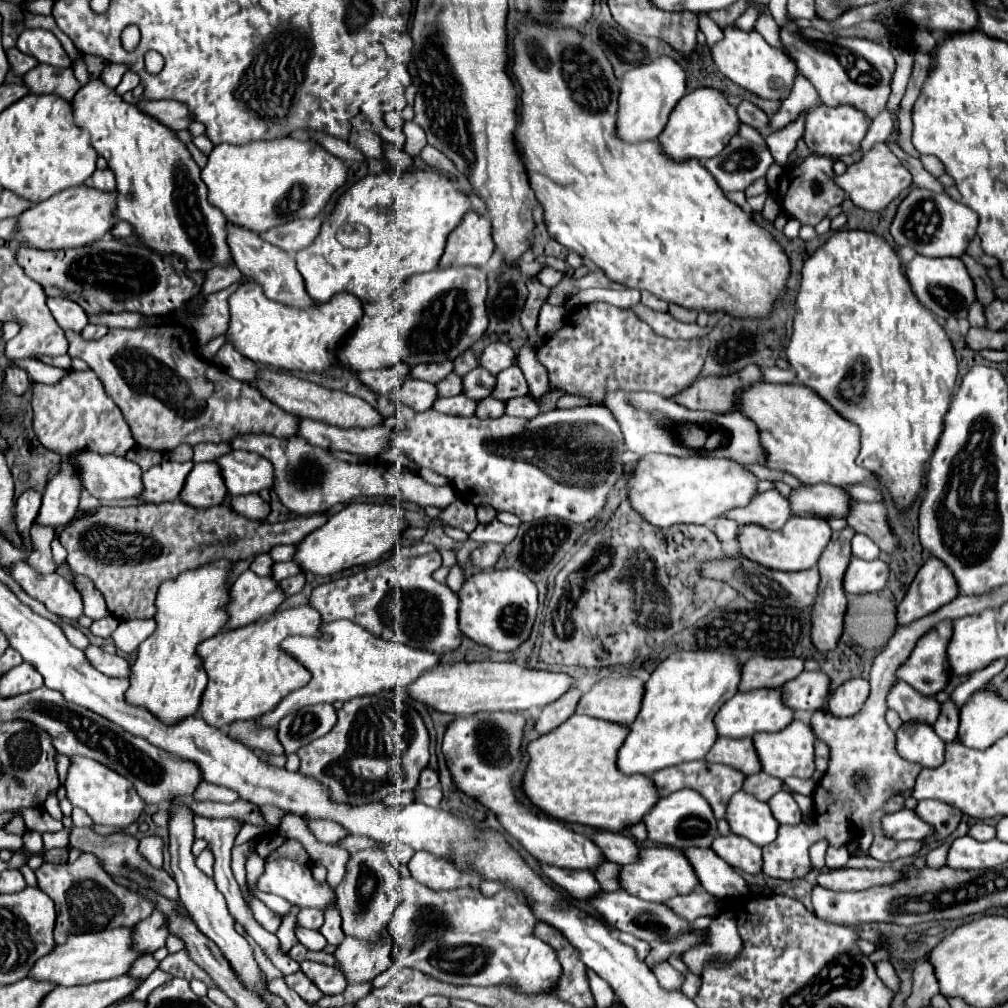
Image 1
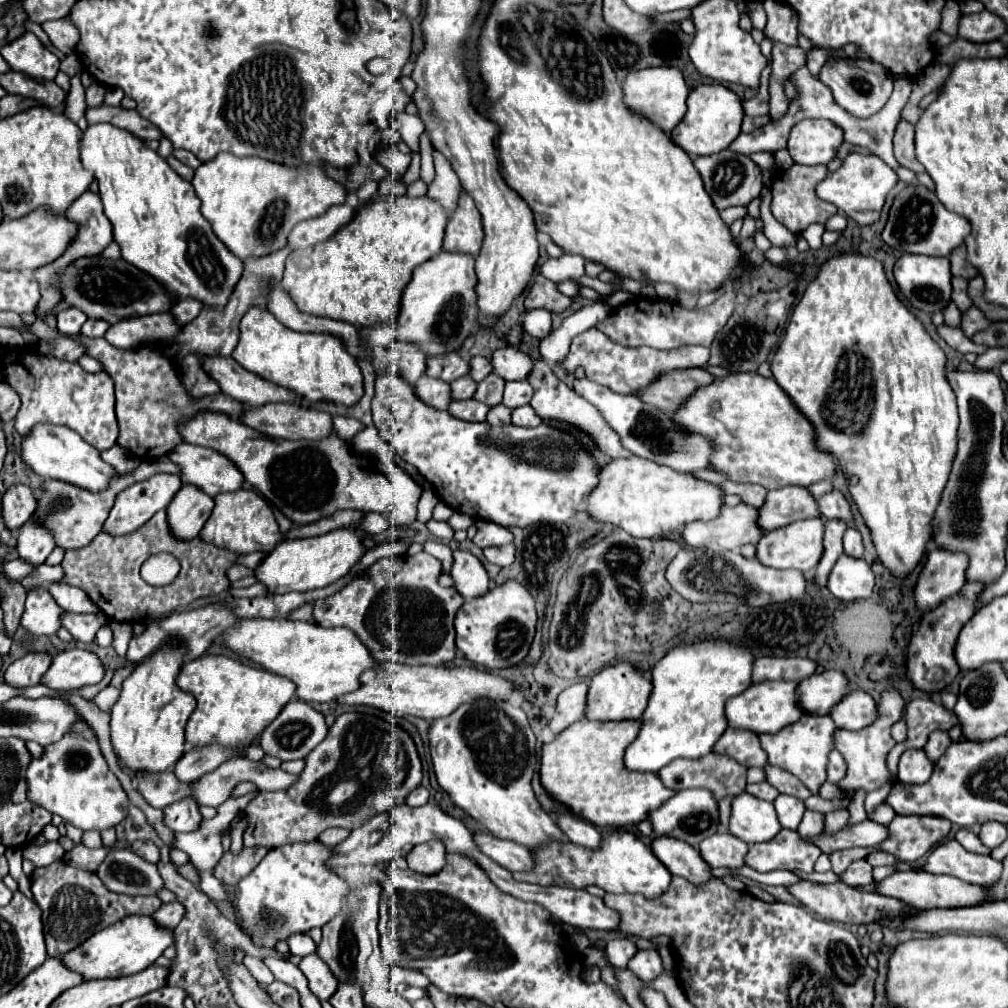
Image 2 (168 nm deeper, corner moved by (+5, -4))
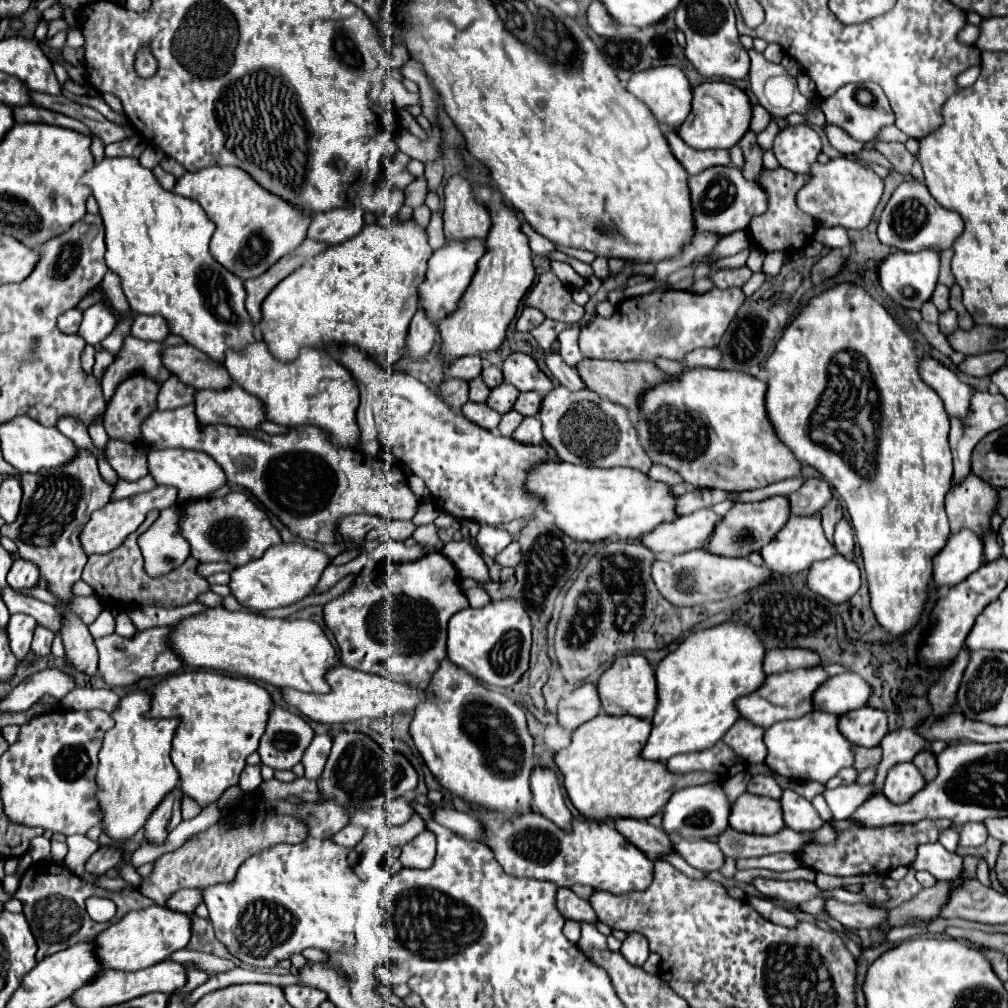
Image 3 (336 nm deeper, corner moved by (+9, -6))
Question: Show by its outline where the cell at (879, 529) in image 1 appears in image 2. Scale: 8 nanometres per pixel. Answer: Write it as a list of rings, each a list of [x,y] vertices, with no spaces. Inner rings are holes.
[[[833,490],[831,494],[821,496],[817,502],[819,502],[819,512],[825,514],[825,518],[829,518],[829,520],[843,520],[849,526],[855,526],[851,506],[849,506],[849,502],[845,500],[845,496],[839,490]]]

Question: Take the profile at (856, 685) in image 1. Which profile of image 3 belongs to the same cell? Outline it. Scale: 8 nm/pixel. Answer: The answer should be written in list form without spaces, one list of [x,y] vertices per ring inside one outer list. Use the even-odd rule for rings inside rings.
[[[863,706],[859,710],[847,712],[839,718],[841,734],[857,746],[873,748],[879,746],[887,734],[887,716],[883,710]]]

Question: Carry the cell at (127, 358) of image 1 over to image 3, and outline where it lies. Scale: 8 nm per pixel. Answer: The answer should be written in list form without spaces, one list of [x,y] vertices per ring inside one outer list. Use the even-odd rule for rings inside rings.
[[[131,376],[119,384],[103,418],[107,434],[131,444],[139,440],[139,424],[157,410],[155,398],[159,388],[161,384],[147,376]]]

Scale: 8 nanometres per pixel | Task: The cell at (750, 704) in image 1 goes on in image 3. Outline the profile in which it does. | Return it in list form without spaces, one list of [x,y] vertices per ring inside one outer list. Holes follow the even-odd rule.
[[[819,664],[815,668],[799,668],[799,670],[771,674],[771,676],[767,676],[765,684],[753,696],[749,694],[749,696],[737,700],[737,710],[743,718],[747,718],[749,722],[753,722],[755,726],[761,726],[761,728],[769,728],[781,720],[801,718],[801,716],[813,712],[813,694],[827,678],[829,678],[829,674],[823,670],[823,664]]]

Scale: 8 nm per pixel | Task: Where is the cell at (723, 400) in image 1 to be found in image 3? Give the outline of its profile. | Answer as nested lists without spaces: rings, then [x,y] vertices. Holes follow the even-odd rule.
[[[583,358],[575,368],[577,368],[581,380],[585,382],[587,390],[593,390],[603,398],[607,398],[619,406],[625,406],[631,412],[639,410],[639,396],[647,388],[651,388],[663,380],[673,378],[673,376],[667,376],[665,372],[661,372],[653,362],[639,362],[639,360],[611,362],[611,360],[587,360],[587,358]]]

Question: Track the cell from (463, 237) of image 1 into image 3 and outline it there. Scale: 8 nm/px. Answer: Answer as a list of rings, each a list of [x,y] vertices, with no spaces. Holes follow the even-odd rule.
[[[455,174],[445,184],[443,230],[447,240],[485,238],[491,228],[487,208],[475,200],[473,184],[463,174]]]

